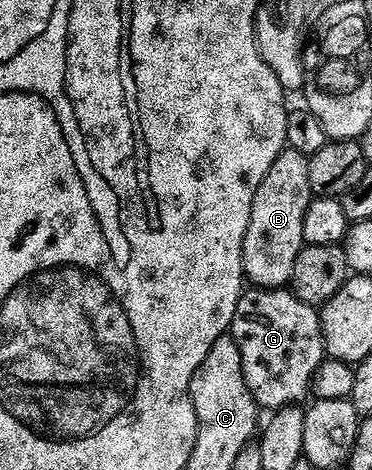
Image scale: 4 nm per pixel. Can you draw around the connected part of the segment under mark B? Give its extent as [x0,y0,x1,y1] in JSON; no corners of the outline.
[243,148,314,289]

